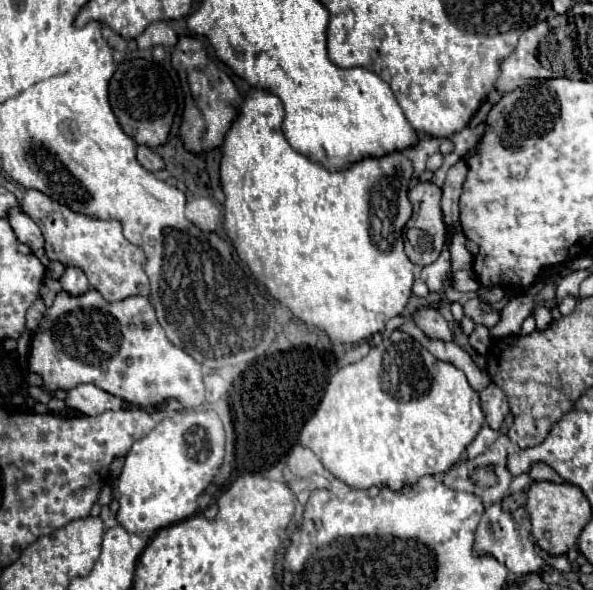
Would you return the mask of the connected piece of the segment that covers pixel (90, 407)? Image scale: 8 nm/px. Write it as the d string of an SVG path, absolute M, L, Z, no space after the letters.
M78 385L74 389L68 391L66 395L66 405L70 409L76 409L84 415L100 415L108 409L124 409L126 403L102 389L98 389L96 385Z

